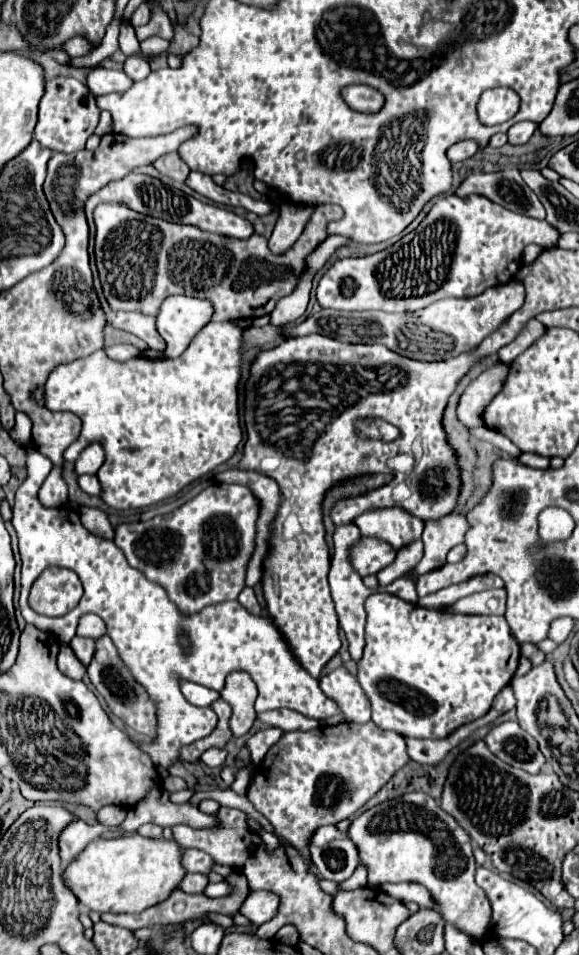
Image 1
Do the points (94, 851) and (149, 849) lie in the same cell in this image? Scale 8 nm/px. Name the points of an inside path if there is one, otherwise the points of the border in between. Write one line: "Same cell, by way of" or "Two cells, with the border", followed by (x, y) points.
Same cell, by way of (108, 850)

